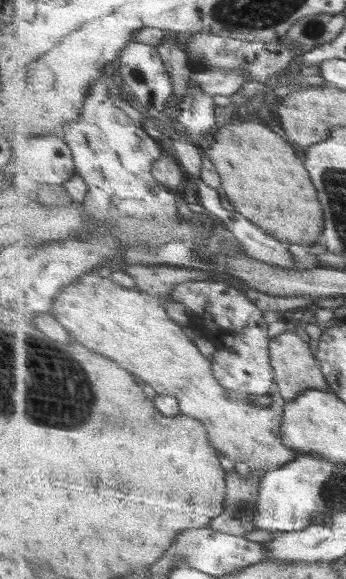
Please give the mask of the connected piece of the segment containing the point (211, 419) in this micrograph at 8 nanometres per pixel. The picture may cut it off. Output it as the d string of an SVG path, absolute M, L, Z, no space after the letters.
M99 270L83 275L75 285L65 287L63 291L57 295L57 303L51 314L70 331L73 339L79 339L89 348L113 358L150 384L158 394L171 394L180 399L182 413L203 420L212 442L229 459L237 463L247 463L256 472L268 472L279 469L289 461L295 461L301 455L303 451L293 449L283 442L281 427L286 413L286 399L281 395L277 401L263 407L233 395L215 375L213 360L195 345L195 340L189 339L184 326L171 319L162 299L137 287L125 288L110 277L102 277Z

